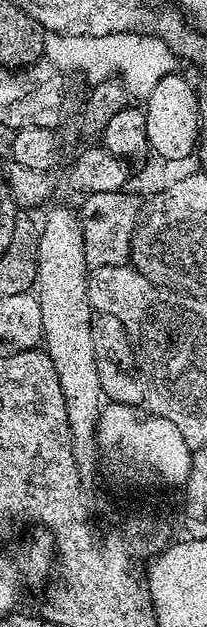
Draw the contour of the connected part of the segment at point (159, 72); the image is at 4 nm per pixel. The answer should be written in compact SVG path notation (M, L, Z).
M120 32L119 34L103 34L102 36L66 36L65 44L65 64L63 68L66 73L74 72L77 76L82 76L86 80L86 85L92 86L104 80L118 79L125 89L129 91L130 97L148 98L151 90L163 82L163 78L174 75L176 64L179 64L178 57L173 55L173 51L166 46L158 36L146 34L144 32Z

